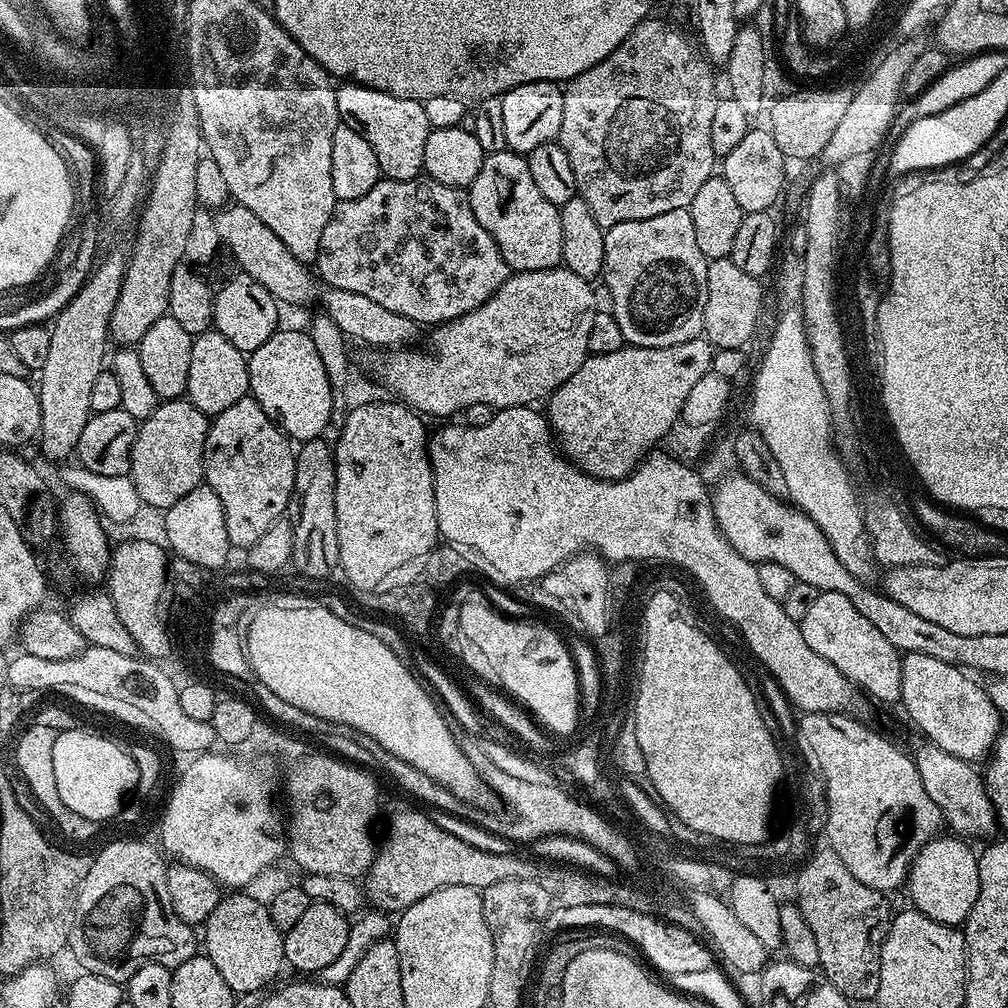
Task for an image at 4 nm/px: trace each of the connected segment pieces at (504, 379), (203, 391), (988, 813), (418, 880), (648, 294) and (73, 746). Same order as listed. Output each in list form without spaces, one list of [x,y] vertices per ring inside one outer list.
[[[557,266],[547,268],[546,270],[534,270],[533,272],[512,272],[504,285],[496,291],[486,302],[482,302],[482,306],[478,306],[470,312],[470,314],[462,314],[462,318],[454,318],[445,324],[435,325],[436,332],[436,352],[419,352],[419,347],[405,346],[395,350],[388,350],[383,353],[384,356],[376,364],[376,376],[389,388],[391,395],[397,401],[403,402],[412,409],[413,412],[419,412],[425,417],[428,416],[448,416],[444,418],[452,418],[455,414],[463,413],[465,408],[475,406],[477,402],[482,402],[486,406],[497,410],[502,408],[523,408],[525,406],[535,405],[535,400],[543,401],[558,390],[558,386],[562,386],[562,382],[566,382],[566,378],[570,378],[570,374],[574,374],[574,370],[578,370],[578,366],[582,366],[582,362],[590,355],[588,343],[590,342],[590,326],[594,326],[594,318],[598,311],[596,305],[596,292],[592,289],[593,285],[587,280],[578,278],[578,274],[574,274],[569,268]]]
[[[215,330],[204,332],[195,337],[190,350],[190,378],[188,379],[188,390],[186,398],[198,410],[202,410],[204,415],[211,418],[222,414],[222,410],[227,410],[229,406],[234,406],[234,402],[241,400],[243,396],[249,395],[248,390],[248,356],[238,350],[231,342],[226,342],[222,334]]]
[[[923,743],[914,751],[916,769],[922,778],[926,794],[930,794],[934,806],[938,806],[938,810],[944,815],[944,824],[952,827],[953,829],[949,829],[953,833],[964,838],[984,836],[988,828],[997,827],[996,811],[988,797],[981,769],[973,761],[958,758],[939,748],[937,744]]]
[[[422,811],[396,812],[389,818],[384,840],[382,836],[376,857],[362,880],[362,891],[373,909],[399,914],[414,906],[418,898],[426,898],[426,894],[442,890],[442,886],[470,886],[483,890],[486,886],[494,886],[494,882],[537,879],[535,859],[523,860],[511,850],[486,853],[475,849],[436,826],[429,813]]]
[[[689,209],[666,210],[666,214],[658,214],[654,218],[618,222],[607,228],[602,281],[608,287],[608,296],[612,299],[610,311],[618,326],[622,326],[625,341],[638,348],[661,348],[697,339],[704,330],[707,269],[708,260],[702,250],[698,250],[694,218]]]
[[[80,728],[68,732],[57,731],[54,742],[54,782],[58,782],[58,798],[62,798],[62,802],[74,810],[74,814],[99,822],[119,812],[121,814],[127,792],[132,792],[139,781],[138,760],[122,745],[96,732],[84,731]]]

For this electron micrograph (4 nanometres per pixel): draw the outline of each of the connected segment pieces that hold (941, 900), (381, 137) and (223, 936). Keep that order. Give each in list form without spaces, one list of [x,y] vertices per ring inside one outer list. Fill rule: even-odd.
[[[952,834],[944,835],[937,835],[936,839],[924,844],[919,854],[912,859],[912,867],[908,870],[906,889],[908,888],[908,896],[912,899],[911,907],[915,911],[926,914],[943,924],[960,926],[968,919],[970,910],[978,898],[978,886],[980,885],[978,882],[978,856],[975,851],[972,853],[964,845],[967,843],[963,839]]]
[[[344,82],[336,88],[338,114],[347,127],[358,130],[378,157],[381,173],[389,180],[415,180],[424,172],[426,138],[432,133],[426,110],[419,100],[394,98],[382,90],[367,88],[361,84]]]
[[[240,890],[221,895],[218,906],[214,906],[214,914],[210,914],[210,918],[202,925],[202,931],[204,931],[204,936],[202,932],[202,948],[210,958],[210,962],[218,966],[218,974],[226,978],[226,986],[230,986],[232,992],[263,993],[269,987],[267,984],[279,974],[280,967],[282,969],[285,967],[284,933],[278,930],[278,926],[274,926],[274,918],[270,918],[268,905],[263,899],[255,900],[252,896],[244,895],[248,894]]]

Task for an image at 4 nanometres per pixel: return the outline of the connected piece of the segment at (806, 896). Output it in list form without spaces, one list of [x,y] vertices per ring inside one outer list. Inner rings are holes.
[[[824,846],[821,852],[813,851],[800,865],[795,899],[818,942],[818,968],[823,979],[848,1000],[875,1001],[880,955],[894,915],[894,908],[888,905],[889,897],[866,886],[866,882],[858,882],[858,878],[846,870],[846,862],[842,862],[831,847]]]

